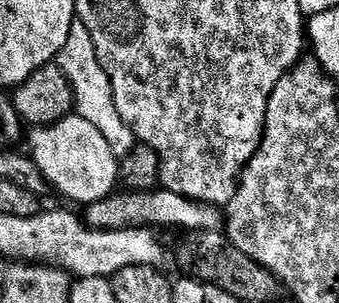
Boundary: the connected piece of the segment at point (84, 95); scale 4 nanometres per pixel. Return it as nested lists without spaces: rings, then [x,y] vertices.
[[[75,18],[72,22],[72,30],[68,30],[68,42],[60,50],[56,61],[60,70],[68,78],[68,82],[74,91],[74,107],[76,114],[84,118],[84,122],[92,122],[104,138],[108,138],[108,146],[121,158],[136,143],[136,137],[132,129],[120,118],[120,110],[116,110],[116,98],[112,94],[112,82],[100,66],[100,58],[96,58],[96,46],[92,46],[92,34],[88,34],[88,26],[84,22]]]

